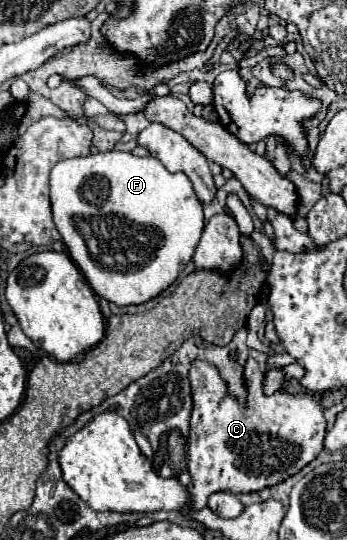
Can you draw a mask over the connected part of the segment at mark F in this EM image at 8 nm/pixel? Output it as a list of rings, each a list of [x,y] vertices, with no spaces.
[[[117,150],[61,160],[51,170],[51,206],[69,256],[79,264],[89,286],[117,306],[143,304],[167,290],[181,268],[193,258],[195,246],[205,228],[203,204],[197,200],[191,180],[183,172],[171,174],[153,156],[137,158],[129,152]]]

